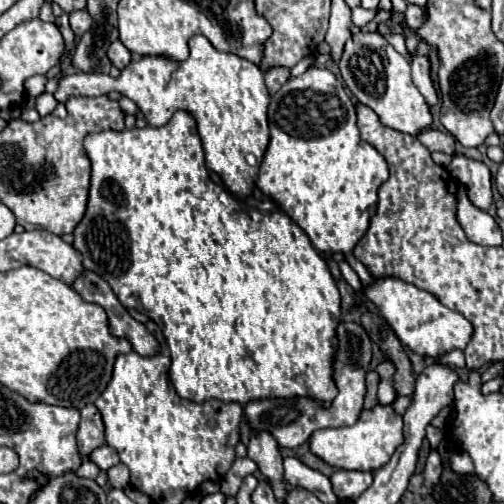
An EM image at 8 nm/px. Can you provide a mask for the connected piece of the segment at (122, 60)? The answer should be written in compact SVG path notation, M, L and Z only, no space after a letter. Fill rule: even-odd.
M114 41L114 43L110 45L110 49L108 49L108 57L110 57L110 61L112 61L120 71L132 61L130 51L128 51L120 41Z

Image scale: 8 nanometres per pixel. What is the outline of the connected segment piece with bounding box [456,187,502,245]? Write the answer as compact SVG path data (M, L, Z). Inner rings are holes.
M464 187L458 189L456 219L462 225L466 237L478 245L502 245L502 231L496 221L482 209L474 207L466 197Z

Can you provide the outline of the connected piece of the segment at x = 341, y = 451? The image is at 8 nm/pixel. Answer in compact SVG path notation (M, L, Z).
M376 405L374 409L362 411L358 423L352 427L316 431L310 439L310 451L324 459L328 465L334 465L338 469L376 473L388 463L388 459L402 445L402 441L402 417L396 415L390 405Z

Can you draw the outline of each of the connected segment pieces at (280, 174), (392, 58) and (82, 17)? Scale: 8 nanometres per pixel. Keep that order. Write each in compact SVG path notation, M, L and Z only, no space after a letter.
M310 67L300 77L290 77L282 89L272 95L268 107L270 123L270 145L260 163L260 173L256 187L272 199L298 227L302 227L312 245L320 253L344 253L350 267L358 273L360 281L366 285L374 283L368 269L354 259L352 249L366 233L372 215L376 213L378 189L388 179L386 159L370 145L360 139L356 125L356 105L346 93L344 85L326 67Z
M378 31L376 33L356 33L346 45L338 61L340 73L358 103L370 107L382 125L418 137L424 129L432 127L432 113L426 105L422 93L410 79L410 63L402 57Z
M74 11L70 13L70 27L74 31L74 35L82 35L92 27L92 19L88 11Z

